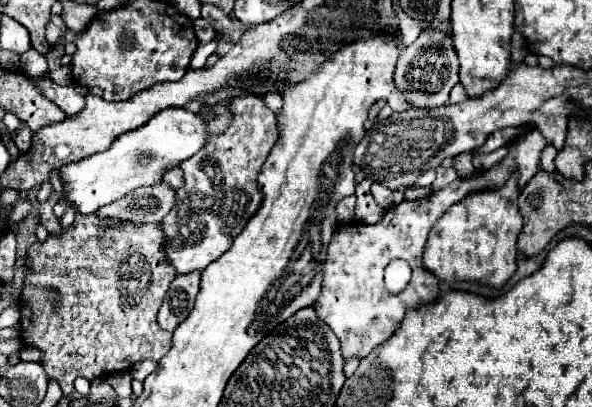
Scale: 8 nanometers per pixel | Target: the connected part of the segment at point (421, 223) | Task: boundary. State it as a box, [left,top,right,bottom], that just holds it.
[317,130,549,358]

